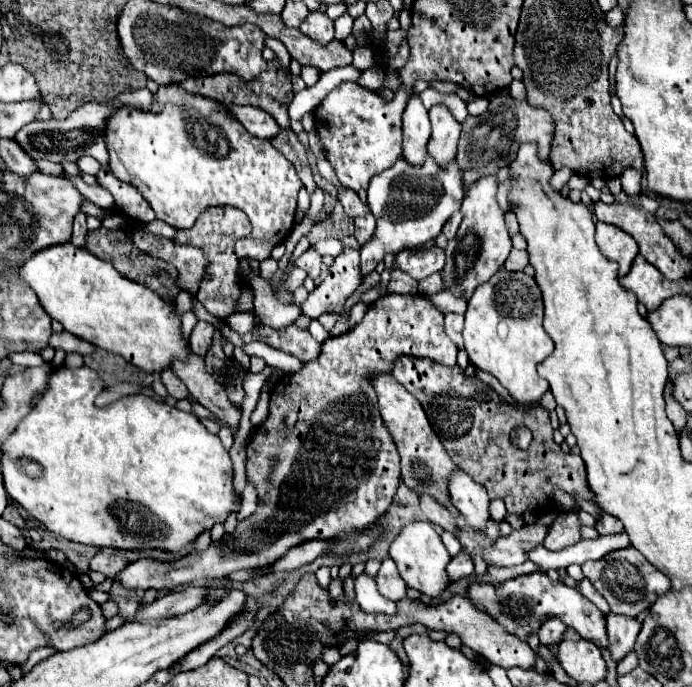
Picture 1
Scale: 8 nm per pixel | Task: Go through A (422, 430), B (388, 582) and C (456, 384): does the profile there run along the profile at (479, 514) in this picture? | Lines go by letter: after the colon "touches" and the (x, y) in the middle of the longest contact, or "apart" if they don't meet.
A: touches (448, 485)
B: apart
C: touches (476, 482)

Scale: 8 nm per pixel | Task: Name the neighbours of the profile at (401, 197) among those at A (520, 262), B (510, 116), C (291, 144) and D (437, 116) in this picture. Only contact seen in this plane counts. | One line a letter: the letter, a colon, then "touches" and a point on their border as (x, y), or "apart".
A: apart
B: touches (460, 173)
C: apart
D: touches (437, 163)

